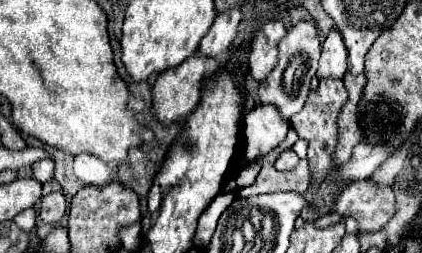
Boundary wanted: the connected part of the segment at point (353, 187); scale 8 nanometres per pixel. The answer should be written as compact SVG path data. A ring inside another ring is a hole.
M369 180L349 184L331 212L341 218L355 218L359 224L357 234L381 230L395 214L395 196L391 188L375 188Z

